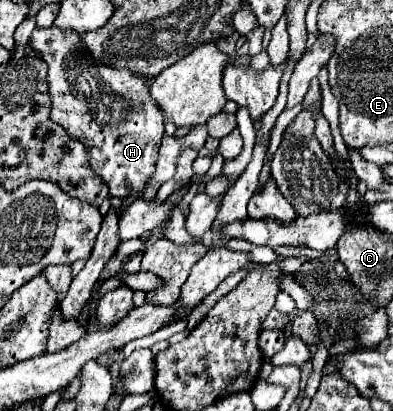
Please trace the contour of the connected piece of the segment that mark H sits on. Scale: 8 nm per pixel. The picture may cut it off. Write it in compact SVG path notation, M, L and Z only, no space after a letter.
M58 27L34 29L30 35L30 45L40 53L48 63L48 85L52 97L52 121L60 123L72 137L78 137L86 143L92 169L106 181L112 197L126 198L140 193L156 171L156 159L160 141L164 137L164 119L158 105L148 93L148 79L134 75L130 71L110 69L96 59L92 59L86 45L80 41L80 35L74 31L60 31Z

